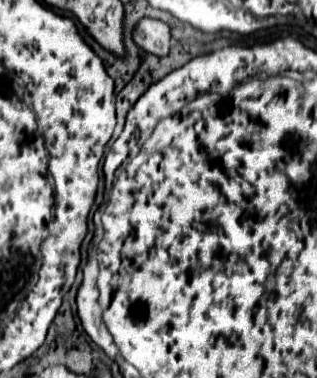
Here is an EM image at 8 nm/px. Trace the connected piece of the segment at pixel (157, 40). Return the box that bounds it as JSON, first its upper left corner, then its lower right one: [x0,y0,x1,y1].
[132,18,172,56]

